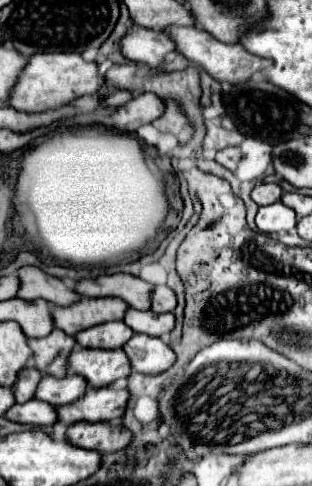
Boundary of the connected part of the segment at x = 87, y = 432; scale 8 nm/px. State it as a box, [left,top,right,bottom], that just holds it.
[67,421,131,453]

